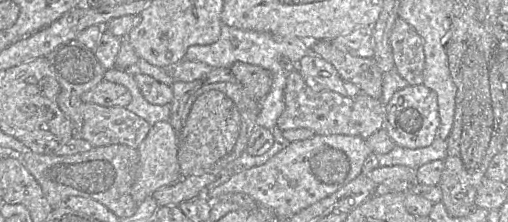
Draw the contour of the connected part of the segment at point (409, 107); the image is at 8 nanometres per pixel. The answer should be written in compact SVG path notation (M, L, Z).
M424 84L408 85L398 90L385 104L385 128L397 146L416 149L431 145L437 138L440 125L438 97L435 91Z

